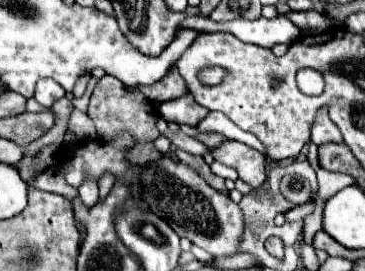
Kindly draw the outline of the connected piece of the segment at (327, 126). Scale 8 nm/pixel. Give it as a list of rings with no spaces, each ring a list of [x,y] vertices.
[[[328,107],[318,110],[316,120],[312,124],[312,142],[314,144],[328,144],[328,142],[342,142],[342,134],[336,128],[336,124],[328,118]]]

